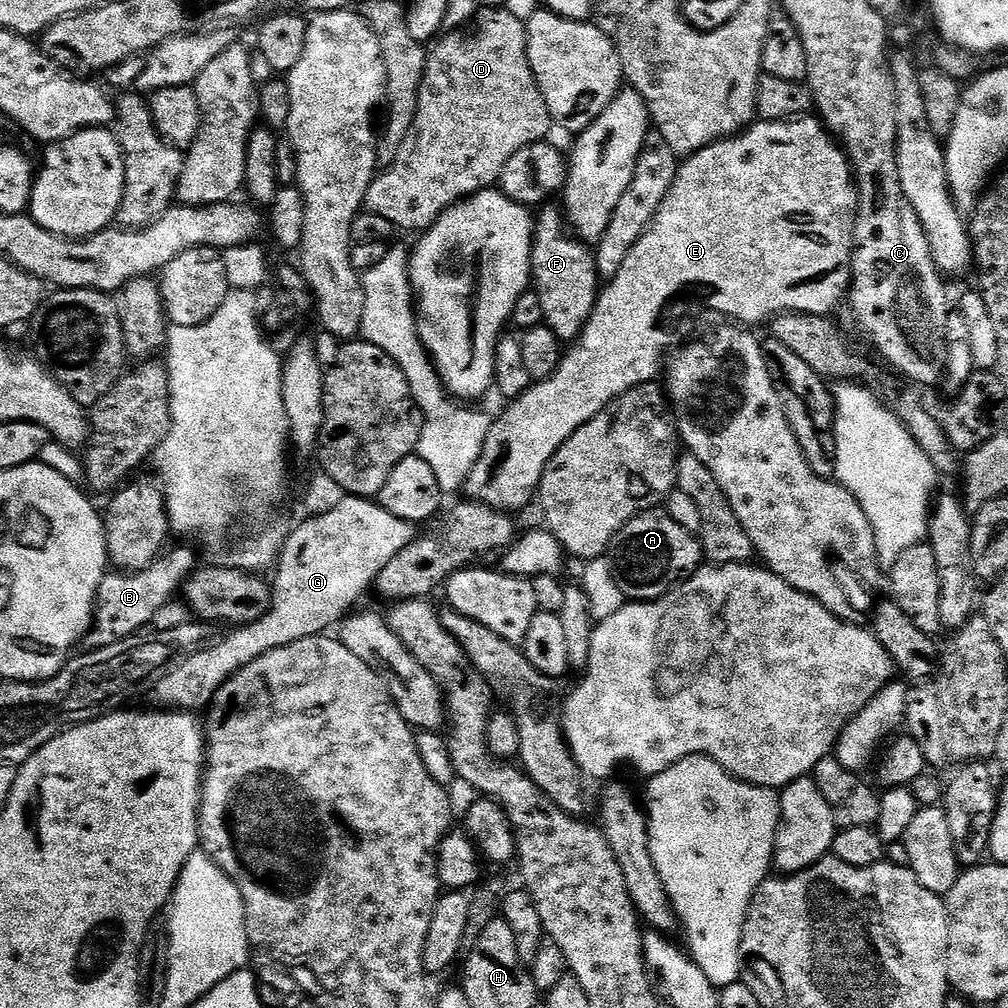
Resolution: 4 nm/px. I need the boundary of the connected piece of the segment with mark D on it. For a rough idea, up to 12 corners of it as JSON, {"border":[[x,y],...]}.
{"border":[[525,21],[431,45],[367,211],[415,234],[553,131]]}

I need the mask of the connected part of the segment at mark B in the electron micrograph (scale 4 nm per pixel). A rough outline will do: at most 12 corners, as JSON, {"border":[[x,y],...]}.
{"border":[[188,548],[98,586],[89,649],[143,633],[196,571]]}

